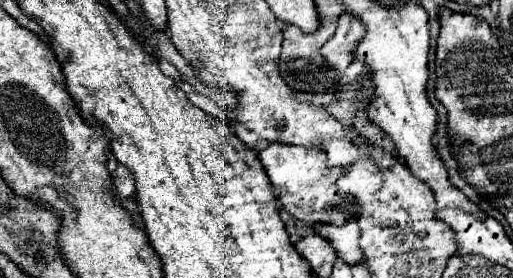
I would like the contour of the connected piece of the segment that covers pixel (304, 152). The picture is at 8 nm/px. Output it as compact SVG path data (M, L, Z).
M271 143L267 149L257 153L259 161L265 167L267 177L271 179L271 185L277 189L277 199L283 207L283 211L287 211L291 217L305 221L305 223L343 223L347 219L357 219L357 207L355 201L347 195L343 195L341 191L335 189L335 181L339 177L339 167L327 167L327 157L321 149L317 147L297 147L297 145L281 145L281 143Z

